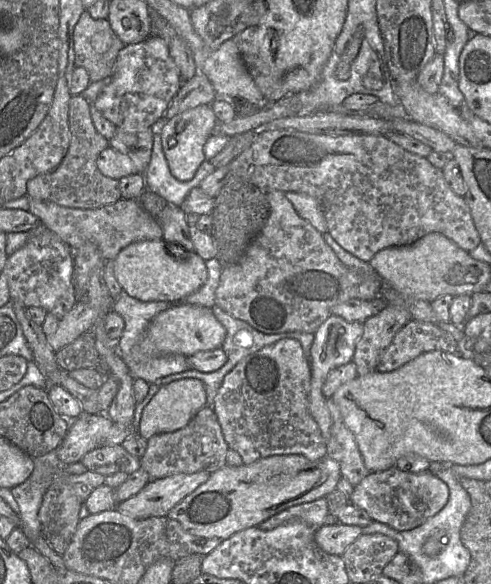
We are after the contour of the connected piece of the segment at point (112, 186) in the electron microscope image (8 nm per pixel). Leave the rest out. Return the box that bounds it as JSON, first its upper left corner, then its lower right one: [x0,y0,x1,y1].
[27,95,121,209]

